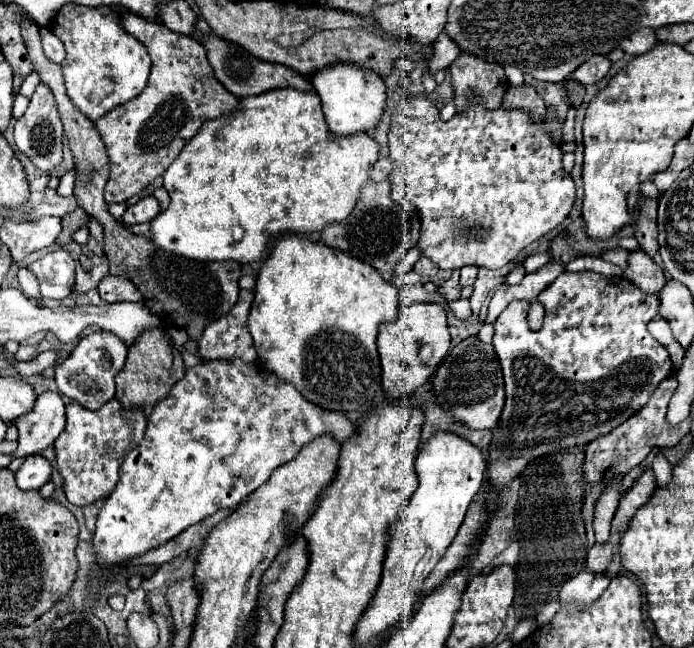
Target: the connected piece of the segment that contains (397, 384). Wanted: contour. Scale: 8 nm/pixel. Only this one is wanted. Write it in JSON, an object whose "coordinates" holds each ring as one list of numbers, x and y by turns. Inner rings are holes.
{"coordinates":[[411,302,399,308,399,318,395,322,383,324,377,336,377,348,383,356,383,394,389,400,411,396,421,388,437,370,445,354,449,352,449,326,447,314,441,304,433,302]]}

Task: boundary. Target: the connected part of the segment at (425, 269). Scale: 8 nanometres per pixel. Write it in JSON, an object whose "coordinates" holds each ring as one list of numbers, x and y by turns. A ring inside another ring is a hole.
{"coordinates":[[421,256,421,258,417,260,417,264,413,266,413,270,415,270,419,276,423,276,423,278,433,278,439,268,437,268,427,256]]}

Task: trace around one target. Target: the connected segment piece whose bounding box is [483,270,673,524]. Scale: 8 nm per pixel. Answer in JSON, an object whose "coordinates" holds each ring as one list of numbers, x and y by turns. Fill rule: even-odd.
{"coordinates":[[563,272,537,298,545,308,541,330,527,326,527,300,513,300,495,320,493,346,505,378,505,406,489,444,485,502,487,524,497,516,499,498,511,482,529,466,529,462,559,450,587,446,591,440,609,434,627,418,639,412,655,388,673,372,673,362,663,344,649,332,647,324,659,314,659,298,643,294,627,278,609,278,597,272]]}

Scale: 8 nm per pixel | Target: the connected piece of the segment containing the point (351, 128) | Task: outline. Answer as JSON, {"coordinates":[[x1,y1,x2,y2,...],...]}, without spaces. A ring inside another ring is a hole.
{"coordinates":[[337,66,335,70,323,70,323,74,311,78,311,82,321,98,327,126,335,136,373,134,387,102,387,88,381,78,375,78,375,74,367,74,367,70,359,70,357,66]]}

